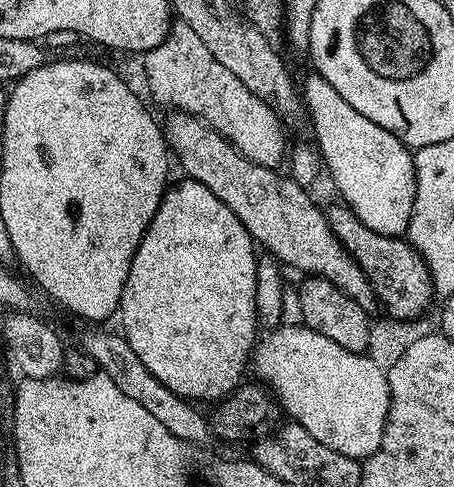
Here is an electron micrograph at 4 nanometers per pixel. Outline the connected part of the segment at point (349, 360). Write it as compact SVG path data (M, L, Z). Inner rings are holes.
M283 324L270 329L267 337L260 339L253 349L253 372L279 402L279 407L287 412L294 423L300 424L317 442L325 442L329 450L345 454L360 462L372 456L381 446L385 422L391 405L391 391L387 385L384 365L370 360L370 355L350 352L345 346L337 346L325 334L303 324Z

